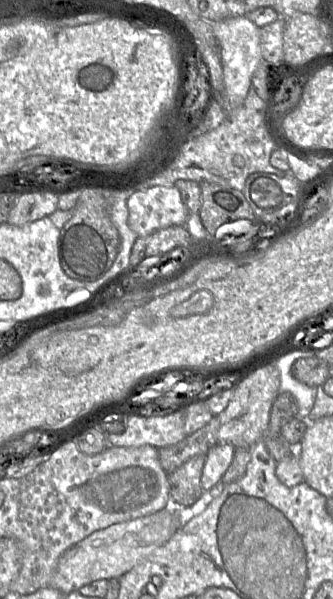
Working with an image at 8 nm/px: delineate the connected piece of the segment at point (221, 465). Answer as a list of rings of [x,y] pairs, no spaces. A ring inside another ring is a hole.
[[[231,444],[214,445],[205,455],[201,485],[206,495],[212,495],[233,460],[235,447]]]

